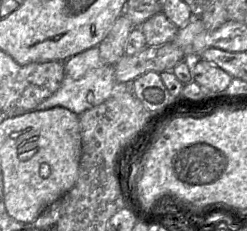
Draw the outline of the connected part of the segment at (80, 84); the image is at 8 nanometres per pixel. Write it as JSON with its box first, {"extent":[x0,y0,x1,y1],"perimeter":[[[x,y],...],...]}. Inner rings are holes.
{"extent":[35,47,118,115],"perimeter":[[[98,47],[90,48],[72,56],[63,63],[64,78],[61,86],[54,94],[43,100],[35,110],[46,110],[61,106],[80,115],[84,111],[100,105],[114,94],[114,87],[118,83],[115,78],[115,67],[101,59]]]}

